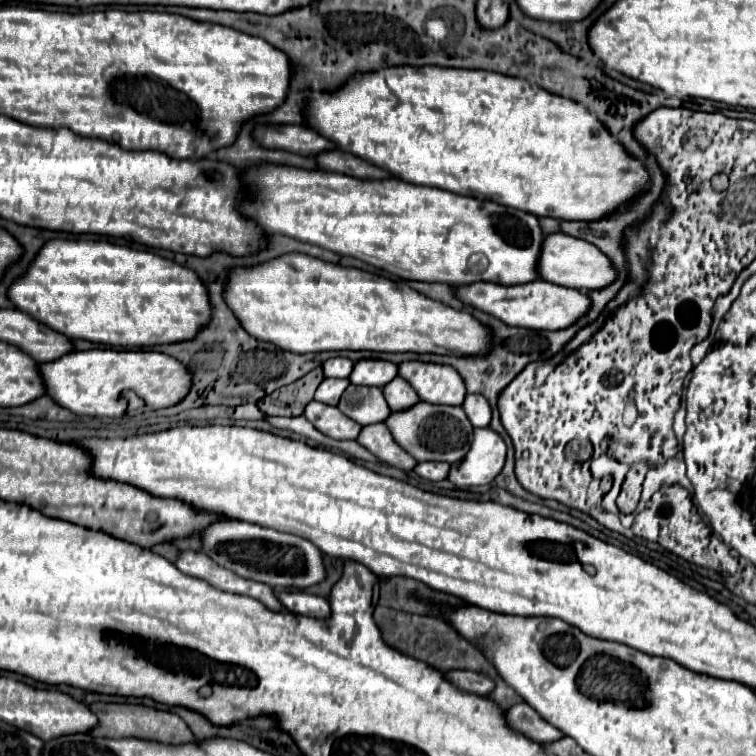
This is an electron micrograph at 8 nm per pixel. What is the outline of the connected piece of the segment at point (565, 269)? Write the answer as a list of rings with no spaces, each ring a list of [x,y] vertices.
[[[549,234],[543,242],[543,252],[539,256],[539,272],[543,280],[557,286],[577,288],[577,290],[603,290],[617,280],[617,270],[611,260],[593,244],[567,234]]]

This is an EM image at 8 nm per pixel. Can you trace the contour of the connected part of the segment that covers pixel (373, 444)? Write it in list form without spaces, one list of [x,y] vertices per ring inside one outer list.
[[[385,424],[365,426],[363,432],[359,434],[357,442],[363,444],[379,460],[387,462],[389,466],[395,466],[395,468],[405,470],[405,472],[409,472],[417,466],[417,460],[393,440],[393,436]]]

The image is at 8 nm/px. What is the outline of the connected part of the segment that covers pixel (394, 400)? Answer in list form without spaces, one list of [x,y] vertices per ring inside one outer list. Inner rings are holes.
[[[401,376],[391,380],[391,384],[383,386],[383,394],[385,394],[385,400],[393,412],[407,410],[419,402],[417,392]]]

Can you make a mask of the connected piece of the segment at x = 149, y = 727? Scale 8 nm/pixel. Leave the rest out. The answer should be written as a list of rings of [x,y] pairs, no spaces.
[[[93,704],[91,708],[99,718],[99,724],[97,728],[91,730],[91,734],[99,738],[141,738],[141,740],[157,740],[161,744],[175,744],[175,746],[195,742],[195,736],[187,728],[187,724],[177,714],[171,712],[161,712],[133,704]]]

